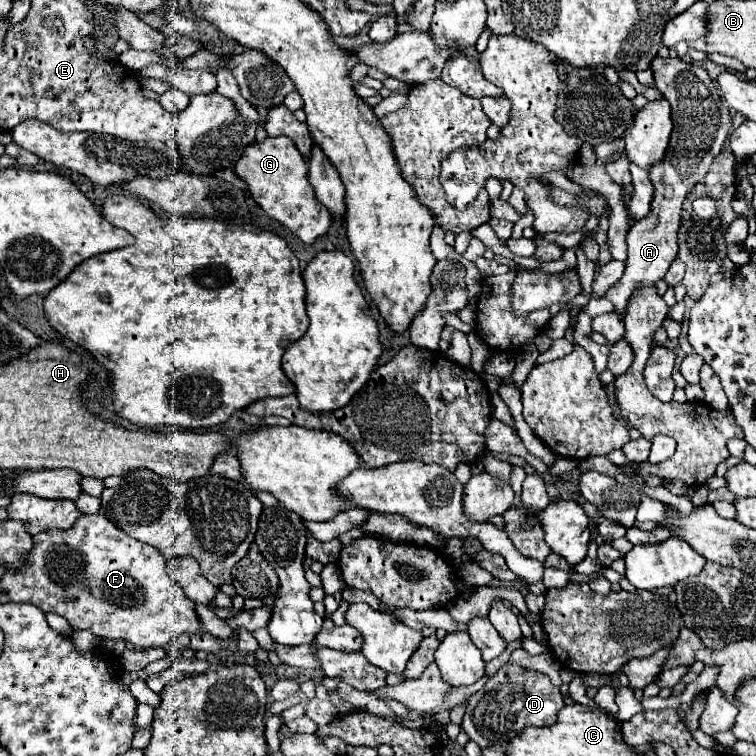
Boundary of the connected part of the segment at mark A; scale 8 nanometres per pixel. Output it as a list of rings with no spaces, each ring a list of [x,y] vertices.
[[[655,57],[653,59],[655,87],[671,103],[673,109],[673,135],[669,149],[661,165],[655,165],[649,175],[655,187],[655,197],[651,203],[651,213],[645,219],[639,219],[631,225],[627,233],[627,267],[623,277],[603,295],[615,305],[619,317],[625,315],[625,309],[641,285],[655,285],[661,281],[677,257],[677,229],[681,217],[681,205],[691,191],[691,187],[707,173],[711,161],[719,155],[729,129],[731,115],[723,105],[721,95],[707,75],[707,71],[695,63],[681,61],[679,57]]]

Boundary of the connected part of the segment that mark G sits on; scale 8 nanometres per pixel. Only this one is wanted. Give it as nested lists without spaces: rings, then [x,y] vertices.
[[[267,137],[259,145],[249,145],[235,165],[235,173],[249,185],[251,197],[261,209],[291,229],[303,243],[311,245],[317,237],[331,229],[333,217],[315,197],[315,191],[307,179],[307,163],[289,137]]]

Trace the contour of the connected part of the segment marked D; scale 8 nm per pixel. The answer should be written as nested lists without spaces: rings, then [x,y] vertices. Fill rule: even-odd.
[[[507,663],[477,693],[469,697],[461,729],[479,747],[493,747],[493,745],[505,747],[523,727],[553,725],[563,705],[565,703],[559,689],[551,685],[547,675]]]

